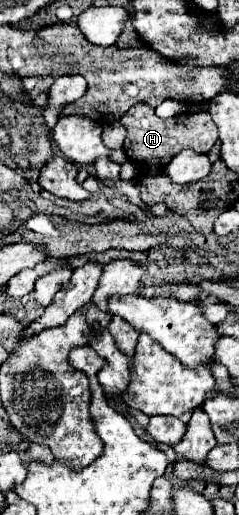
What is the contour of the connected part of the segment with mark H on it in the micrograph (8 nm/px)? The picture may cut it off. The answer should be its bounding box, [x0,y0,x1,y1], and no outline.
[119,105,219,167]

